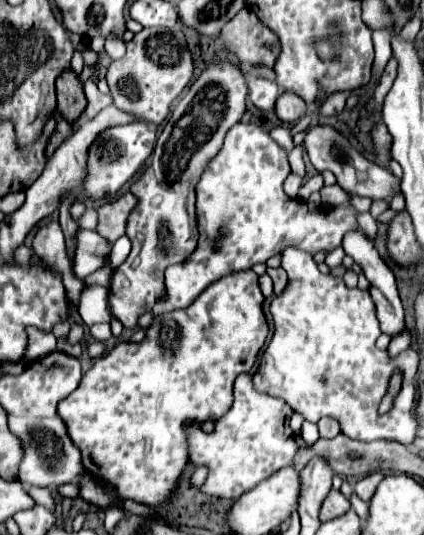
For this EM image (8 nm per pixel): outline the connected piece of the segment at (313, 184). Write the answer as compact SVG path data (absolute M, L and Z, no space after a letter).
M317 173L317 175L311 177L307 183L303 183L303 187L299 189L299 199L301 199L301 201L307 201L309 195L315 193L315 191L319 191L321 187L323 187L323 177L321 177L321 173Z

